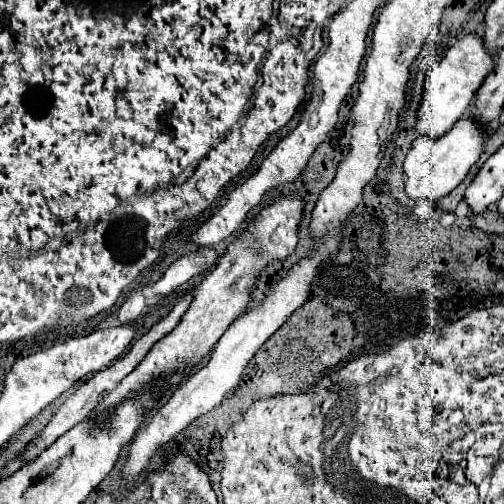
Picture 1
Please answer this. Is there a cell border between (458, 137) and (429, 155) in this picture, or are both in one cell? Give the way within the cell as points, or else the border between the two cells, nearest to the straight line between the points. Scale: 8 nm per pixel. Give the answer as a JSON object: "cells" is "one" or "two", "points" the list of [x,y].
{"cells":"one","points":[[444,147]]}

